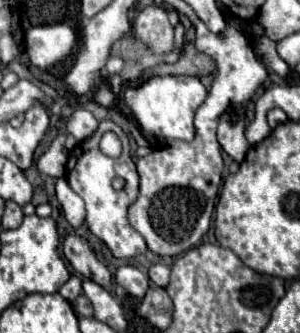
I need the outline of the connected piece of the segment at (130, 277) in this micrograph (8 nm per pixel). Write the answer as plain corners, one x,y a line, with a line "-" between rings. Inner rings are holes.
121,265
115,271
115,283
121,285
129,295
141,299
149,287
149,277
143,275
137,267
133,265

